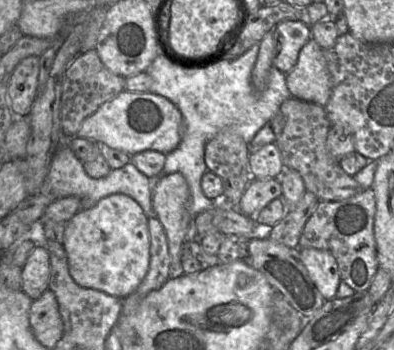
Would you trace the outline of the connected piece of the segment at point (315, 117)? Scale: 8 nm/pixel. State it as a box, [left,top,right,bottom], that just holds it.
[275,97,362,201]

